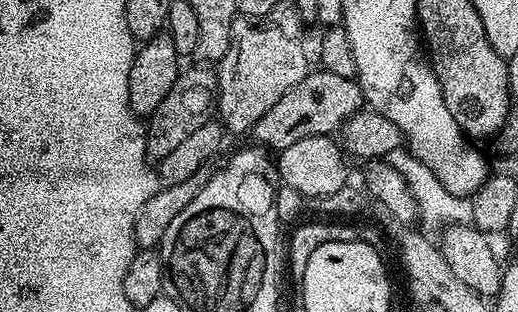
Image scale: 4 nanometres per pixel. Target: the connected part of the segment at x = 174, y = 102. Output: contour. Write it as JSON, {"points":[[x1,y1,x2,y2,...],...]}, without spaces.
{"points":[[195,64,195,69,183,68,179,72,176,83,172,83,172,91,164,95,164,103,156,107,156,111,148,118,146,130,146,152,151,158,161,159,171,154,192,131,204,127,216,113,218,103,218,75,213,68,205,64]]}

